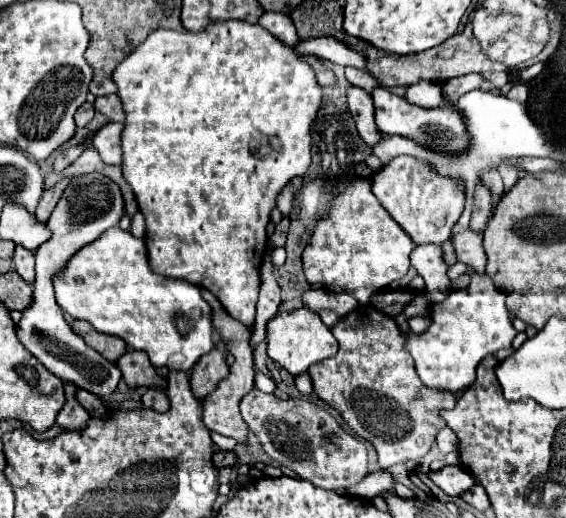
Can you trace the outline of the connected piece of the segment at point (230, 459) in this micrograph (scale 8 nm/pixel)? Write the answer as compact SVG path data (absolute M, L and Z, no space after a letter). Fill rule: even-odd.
M217 451L213 455L215 467L233 467L237 463L237 455L233 451Z

